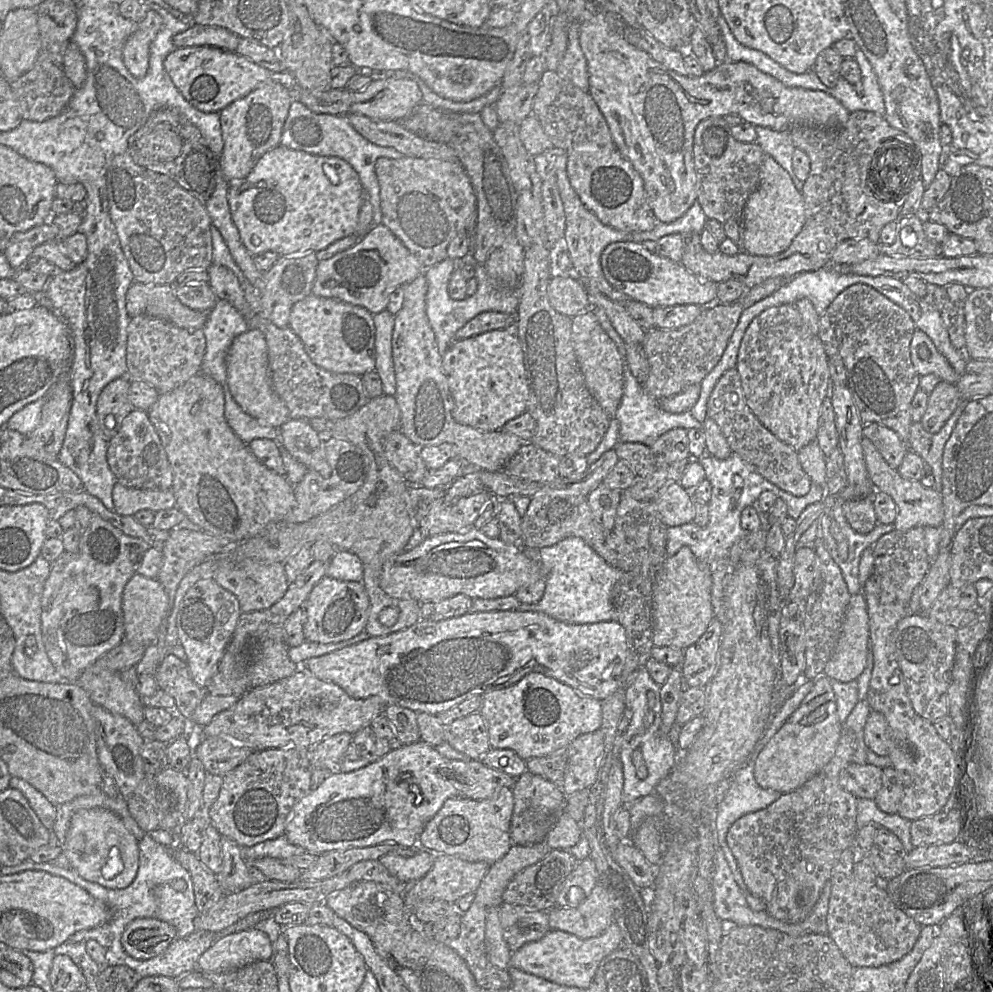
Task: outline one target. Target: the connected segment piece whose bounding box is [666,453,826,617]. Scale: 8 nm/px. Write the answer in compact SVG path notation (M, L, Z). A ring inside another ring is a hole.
M732 453L729 458L724 460L705 454L699 461L705 471L706 479L712 486L711 498L707 503L709 523L706 527L700 527L694 522L668 527L666 553L668 557L673 556L680 548L687 546L698 561L708 567L712 578L711 604L713 614L717 617L723 606L730 578L736 570L730 560L730 549L741 536L749 533L741 526L742 511L746 507L752 506L762 492L771 491L786 503L788 516L796 520L807 506L823 500L826 489L812 482L810 491L806 495L794 496L766 480L751 464L745 462L736 453ZM738 489L741 489L741 493L735 505L732 503L732 498L733 493Z

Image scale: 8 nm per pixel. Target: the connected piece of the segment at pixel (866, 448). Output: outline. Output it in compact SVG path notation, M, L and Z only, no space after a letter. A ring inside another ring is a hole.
M866 437L861 441L868 476L875 491L881 491L892 497L897 506L897 516L894 527L897 531L907 531L914 527L942 527L944 522L944 507L941 493L934 488L926 488L918 480L903 478L897 469L892 468L879 453L874 444Z

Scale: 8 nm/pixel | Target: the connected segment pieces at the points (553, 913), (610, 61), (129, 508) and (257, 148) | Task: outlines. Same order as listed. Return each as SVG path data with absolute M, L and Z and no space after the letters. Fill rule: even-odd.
M597 884L591 895L576 908L554 907L548 910L551 930L560 930L581 939L604 933L614 921L614 909L607 890Z
M605 12L580 23L589 94L605 118L617 150L640 174L647 202L659 222L677 220L697 201L693 147L695 129L702 120L737 115L755 127L789 131L800 125L836 129L849 119L850 112L826 92L787 87L745 61L720 62L699 77L681 75L630 45L610 28Z
M116 483L112 491L115 512L121 516L133 516L140 510L154 513L176 507L172 489L137 489Z
M268 80L219 112L224 140L219 159L229 184L246 178L267 151L280 145L283 126L294 99L290 85L282 80Z

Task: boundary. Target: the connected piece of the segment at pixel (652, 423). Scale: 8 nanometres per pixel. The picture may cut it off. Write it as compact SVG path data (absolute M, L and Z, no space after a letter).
M625 362L623 395L614 417L619 422L619 443L641 443L650 447L661 435L674 428L690 430L703 427L690 411L678 414L666 412L659 407L658 400L645 393Z

